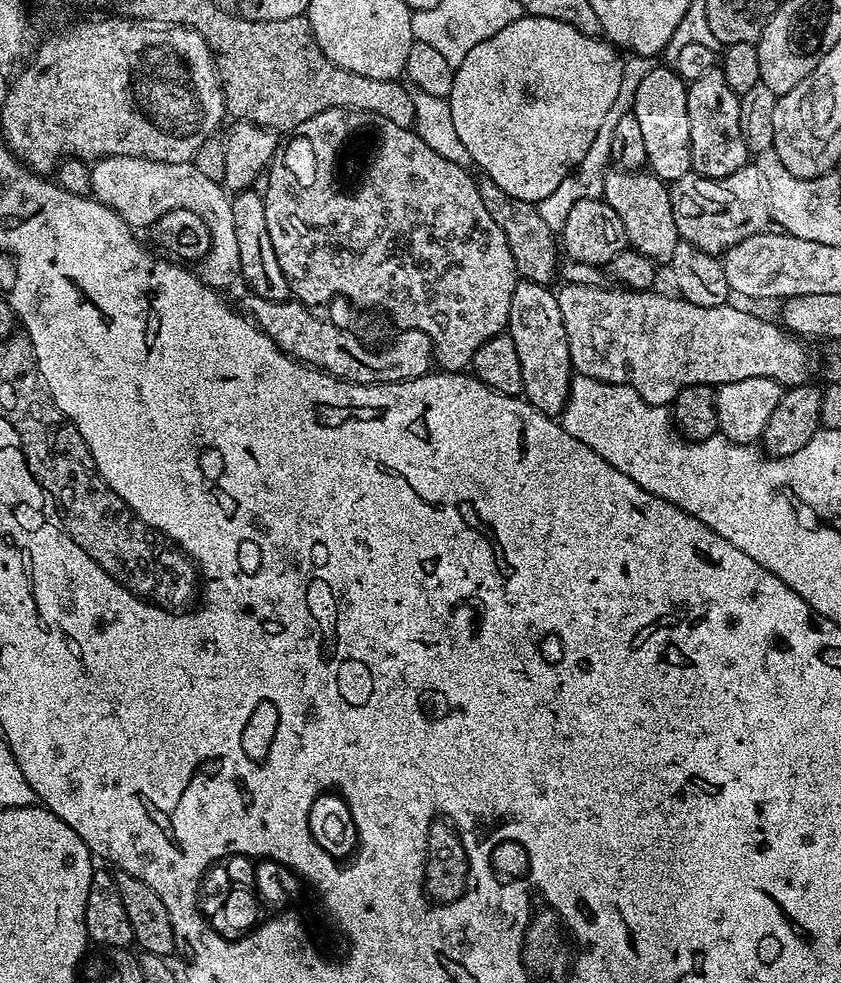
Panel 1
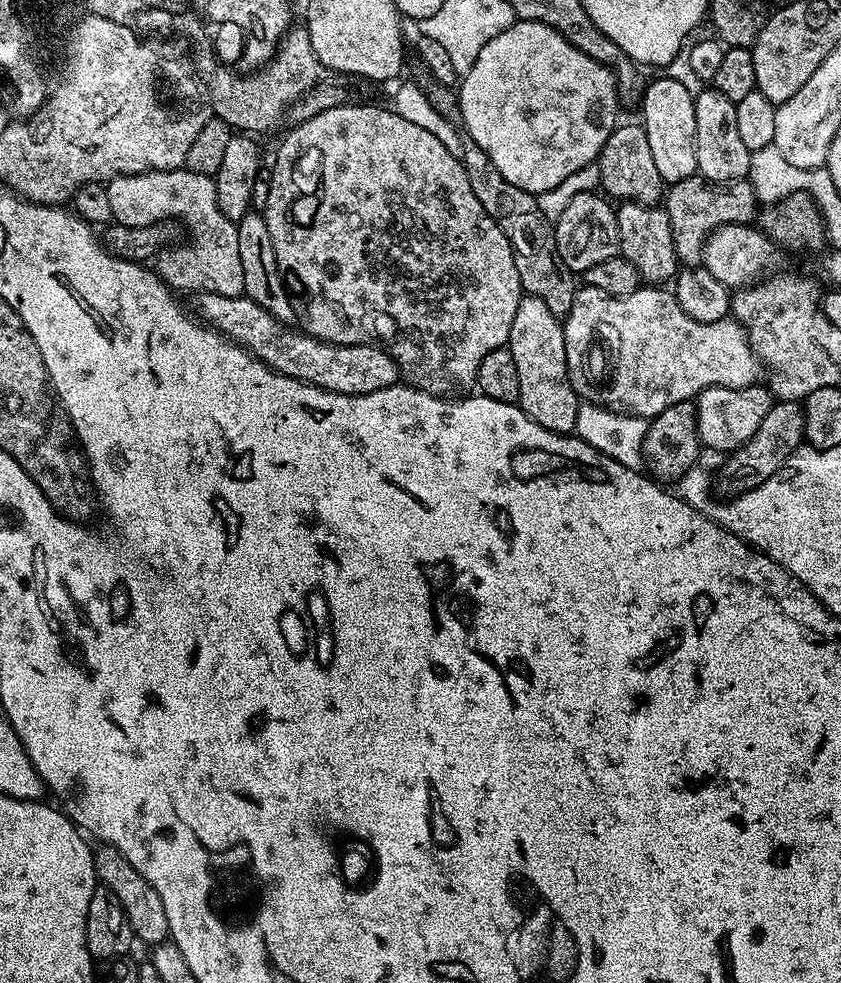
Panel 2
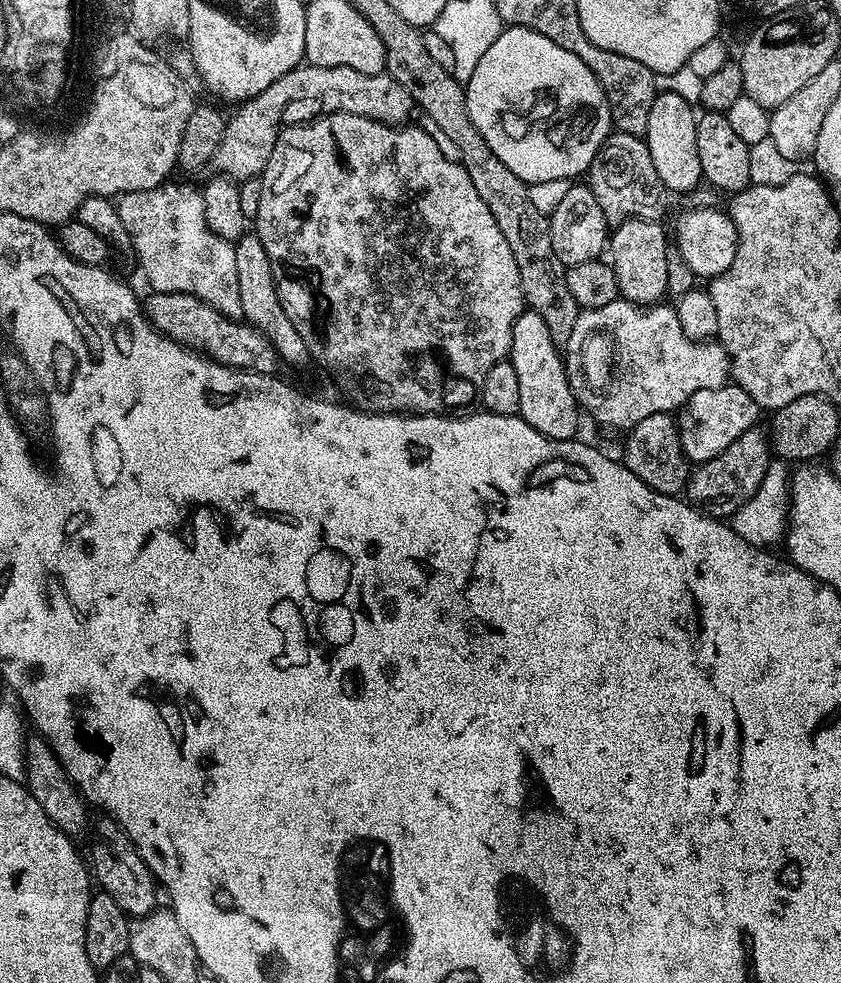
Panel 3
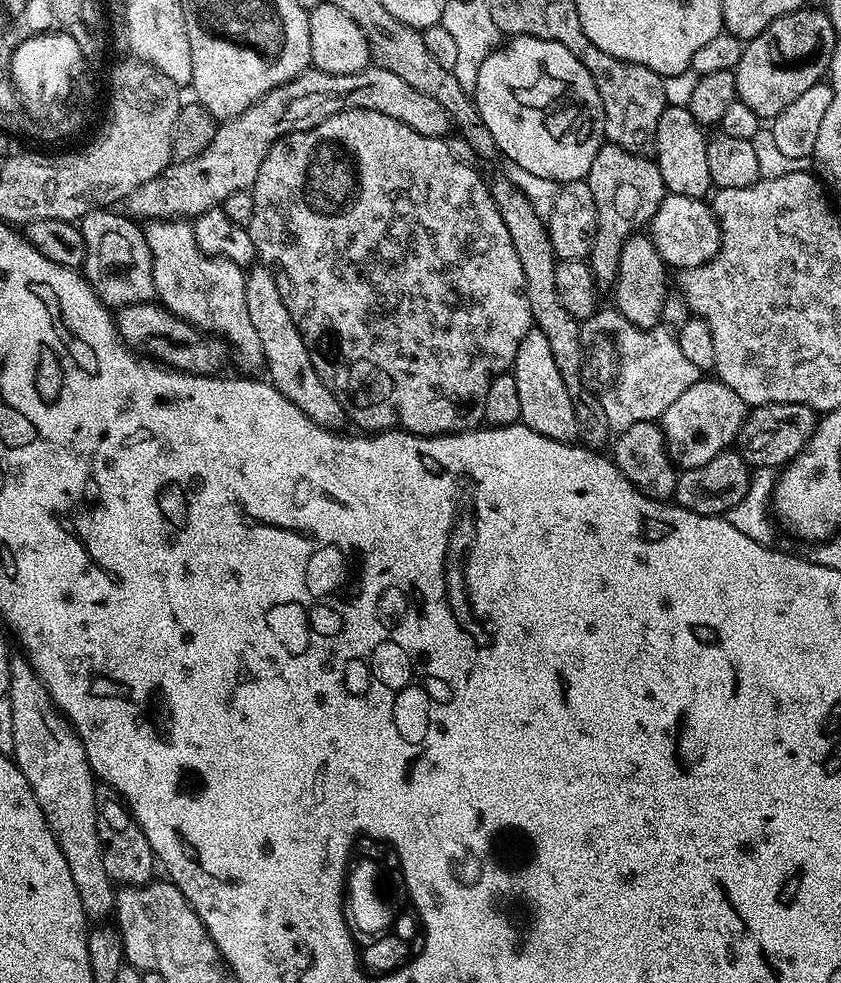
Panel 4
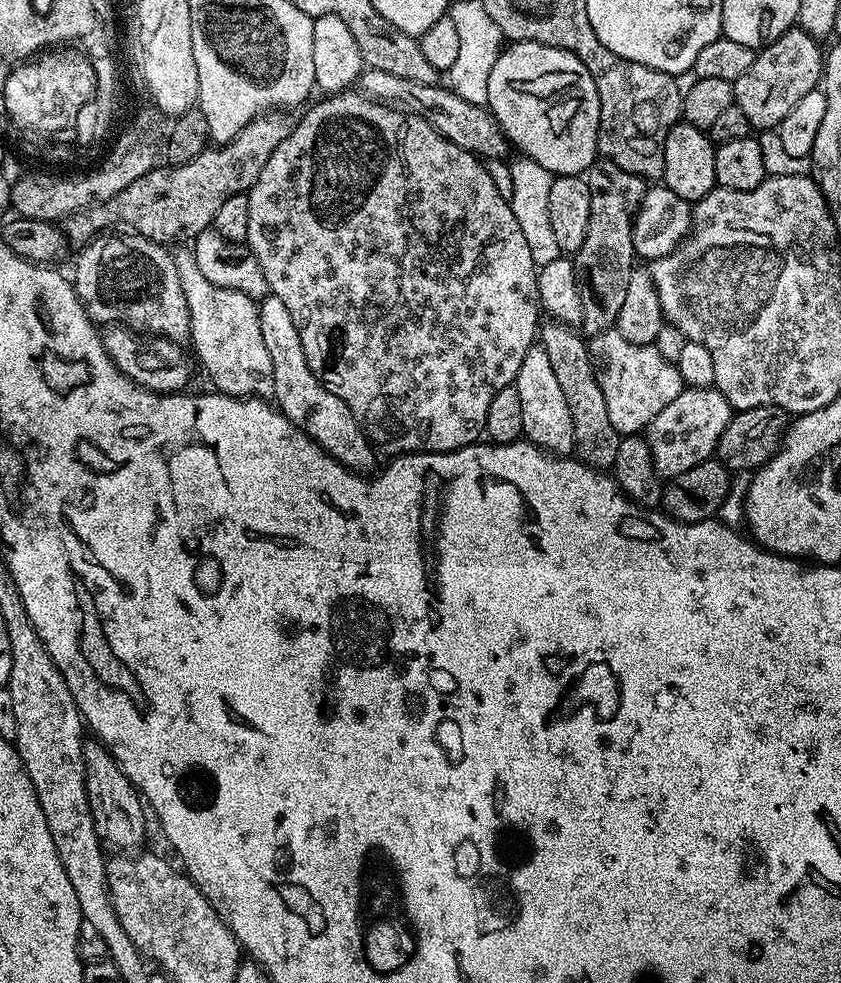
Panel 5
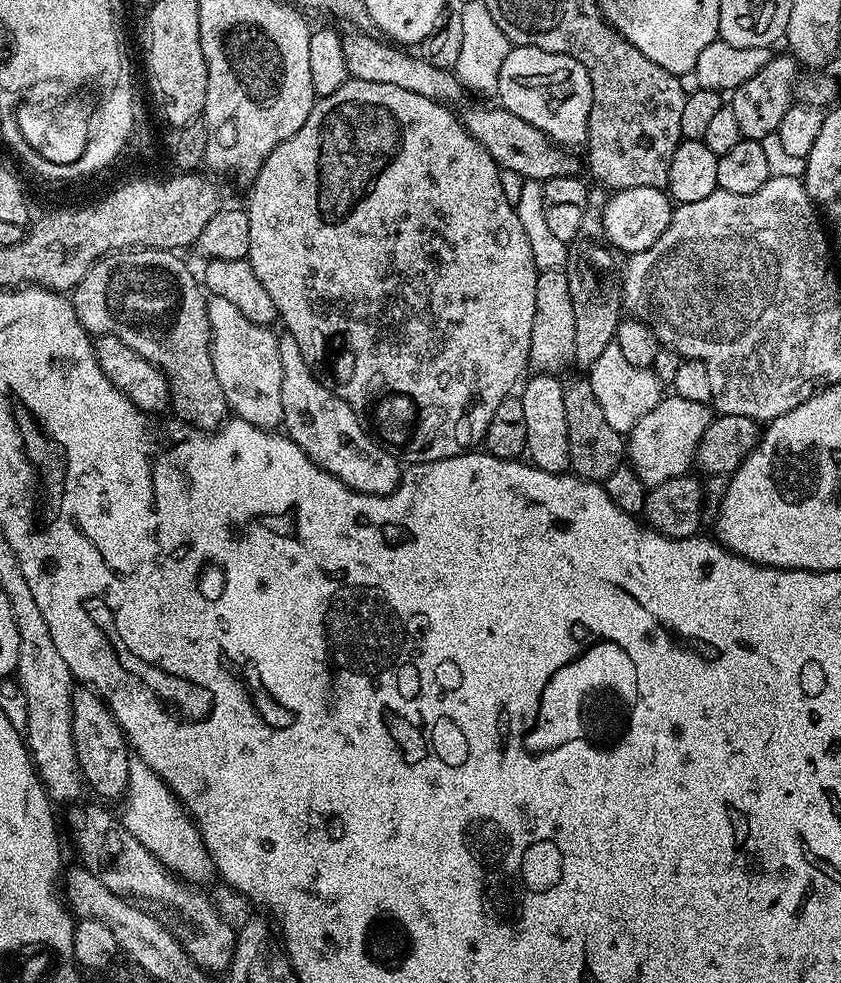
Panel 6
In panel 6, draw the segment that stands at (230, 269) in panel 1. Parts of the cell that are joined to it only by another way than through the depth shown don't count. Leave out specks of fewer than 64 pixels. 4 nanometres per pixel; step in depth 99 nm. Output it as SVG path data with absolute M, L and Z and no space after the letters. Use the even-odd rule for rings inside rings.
M211 295L207 318L212 328L212 361L218 384L237 419L259 428L277 429L282 423L282 362L279 339L265 325L250 322L238 306Z

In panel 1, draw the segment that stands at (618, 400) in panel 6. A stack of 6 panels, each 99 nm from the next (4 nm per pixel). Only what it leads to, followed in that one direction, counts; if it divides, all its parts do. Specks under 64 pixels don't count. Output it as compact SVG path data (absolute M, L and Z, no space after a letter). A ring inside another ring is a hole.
M565 283L562 287L564 289L559 289L556 298L558 306L562 310L562 322L566 326L566 342L570 346L572 366L579 375L601 380L604 384L627 384L648 404L659 404L661 406L671 405L679 392L695 384L719 386L721 384L729 384L730 382L745 381L746 378L770 377L771 380L777 380L782 386L789 388L805 383L809 377L807 374L810 366L810 356L807 350L798 341L794 340L796 338L791 335L788 335L789 337L784 335L776 325L770 322L735 308L735 303L729 302L714 308L703 308L702 306L694 306L688 300L676 294L663 296L662 293L656 292L657 290L620 290L622 292L615 292L614 289L608 287Z

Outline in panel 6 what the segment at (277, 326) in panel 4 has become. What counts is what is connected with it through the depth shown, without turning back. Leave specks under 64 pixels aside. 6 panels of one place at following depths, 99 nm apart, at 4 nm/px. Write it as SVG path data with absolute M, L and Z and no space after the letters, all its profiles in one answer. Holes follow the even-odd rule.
M287 334L279 337L282 362L282 428L293 442L304 451L322 470L334 474L348 488L367 496L388 496L400 485L402 475L401 461L390 455L383 444L370 435L367 428L360 423L352 407L332 391L327 383L319 384L317 373L302 358L302 350L298 350L298 342Z

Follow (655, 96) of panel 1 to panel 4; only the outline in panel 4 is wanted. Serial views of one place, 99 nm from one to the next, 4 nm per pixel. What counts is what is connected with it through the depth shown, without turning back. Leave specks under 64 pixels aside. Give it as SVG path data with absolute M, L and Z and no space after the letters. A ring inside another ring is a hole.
M669 106L665 108L662 118L658 120L654 159L662 174L665 189L671 195L699 200L707 197L713 191L714 185L710 178L710 165L706 159L707 145L708 136L705 129L690 114L688 107L675 108L675 106Z

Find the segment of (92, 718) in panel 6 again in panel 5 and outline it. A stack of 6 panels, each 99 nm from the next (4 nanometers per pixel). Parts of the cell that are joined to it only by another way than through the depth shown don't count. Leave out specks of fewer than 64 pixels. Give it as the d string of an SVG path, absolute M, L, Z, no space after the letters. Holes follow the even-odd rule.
M95 738L84 741L84 769L90 814L94 818L94 826L101 841L112 850L139 849L136 847L143 842L144 835L148 832L149 820L142 793L130 782L130 778L126 778L122 766L118 766L108 748Z

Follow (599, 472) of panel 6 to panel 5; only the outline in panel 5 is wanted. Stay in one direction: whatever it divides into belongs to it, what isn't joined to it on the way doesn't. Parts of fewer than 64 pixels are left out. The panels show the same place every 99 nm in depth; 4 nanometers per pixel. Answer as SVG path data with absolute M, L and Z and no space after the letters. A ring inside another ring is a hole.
M548 318L539 325L538 344L546 350L546 358L550 358L550 367L558 377L562 394L566 394L570 418L574 418L575 459L590 465L591 468L611 469L618 454L621 433L616 432L614 426L610 426L610 414L606 414L606 398L602 398L602 386L598 386L596 371L592 369L588 340L575 327Z

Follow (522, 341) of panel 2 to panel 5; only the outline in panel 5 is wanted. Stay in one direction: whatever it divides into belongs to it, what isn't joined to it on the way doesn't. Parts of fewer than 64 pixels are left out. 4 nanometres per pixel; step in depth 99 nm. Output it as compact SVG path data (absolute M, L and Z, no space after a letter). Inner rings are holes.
M534 346L526 358L522 358L522 370L518 370L514 387L522 402L522 426L528 443L543 448L553 456L571 457L574 452L574 418L570 418L566 394L562 394L558 377L550 367L550 358L546 358L544 348Z

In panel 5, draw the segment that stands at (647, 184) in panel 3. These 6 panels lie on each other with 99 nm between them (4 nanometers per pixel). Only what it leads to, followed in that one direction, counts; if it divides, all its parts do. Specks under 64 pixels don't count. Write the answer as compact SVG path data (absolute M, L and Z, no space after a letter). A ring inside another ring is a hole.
M603 158L588 167L586 179L592 195L590 222L586 225L586 238L582 238L582 246L574 254L574 263L582 298L582 328L589 337L593 337L613 327L618 310L622 310L626 286L637 259L632 241L632 219L640 208L646 181Z

